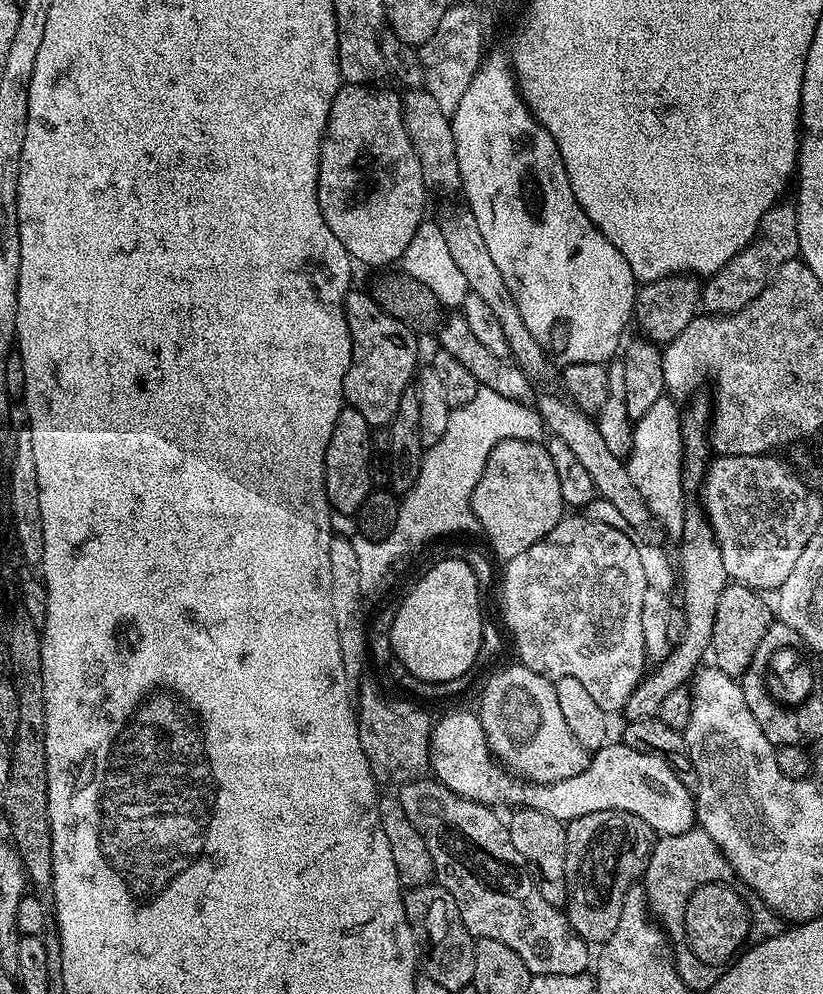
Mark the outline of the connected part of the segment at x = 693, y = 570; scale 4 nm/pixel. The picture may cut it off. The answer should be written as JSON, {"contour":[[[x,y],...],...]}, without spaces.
{"contour":[[[689,507],[684,513],[684,532],[678,537],[680,544],[680,566],[678,562],[678,576],[682,578],[679,588],[684,590],[684,601],[682,607],[686,614],[686,635],[682,642],[671,645],[668,657],[649,671],[641,680],[640,684],[632,693],[630,698],[624,700],[622,716],[625,721],[641,720],[651,716],[659,716],[663,700],[673,690],[685,687],[688,679],[696,672],[700,659],[705,659],[706,653],[712,646],[712,635],[714,634],[714,614],[718,610],[718,598],[722,590],[730,583],[726,574],[726,566],[722,566],[722,554],[712,533],[712,527],[708,524],[708,517],[704,515],[699,507]]]}

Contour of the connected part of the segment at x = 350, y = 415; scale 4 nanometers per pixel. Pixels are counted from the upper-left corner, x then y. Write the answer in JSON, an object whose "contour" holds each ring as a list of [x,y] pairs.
{"contour":[[[347,406],[340,409],[338,422],[334,422],[334,434],[330,434],[330,446],[326,446],[326,462],[324,463],[324,485],[328,502],[337,513],[359,512],[362,502],[366,502],[368,493],[373,491],[373,431],[373,425],[368,424],[366,418],[358,414],[358,410]]]}

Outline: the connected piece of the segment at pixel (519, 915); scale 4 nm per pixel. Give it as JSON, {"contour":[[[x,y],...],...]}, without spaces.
{"contour":[[[434,778],[424,779],[409,779],[399,789],[398,799],[402,810],[406,810],[406,818],[410,818],[410,822],[414,822],[414,826],[420,831],[422,838],[426,838],[426,846],[430,850],[430,858],[434,862],[434,870],[436,871],[435,879],[438,881],[439,887],[446,889],[450,894],[450,898],[454,898],[454,902],[458,902],[458,914],[462,914],[462,922],[466,926],[468,933],[473,938],[494,938],[498,942],[502,942],[503,945],[510,946],[510,950],[514,950],[514,954],[518,954],[518,958],[522,958],[522,962],[533,976],[545,976],[546,974],[582,974],[583,972],[588,972],[590,968],[590,960],[588,964],[588,951],[590,951],[588,941],[582,939],[574,931],[570,926],[567,915],[557,905],[546,902],[546,898],[542,898],[542,890],[538,890],[536,881],[532,879],[532,875],[524,867],[522,854],[518,854],[518,850],[514,850],[514,846],[510,842],[508,825],[502,819],[502,816],[500,820],[499,814],[496,813],[499,811],[487,804],[479,804],[473,800],[463,800],[461,796],[455,796],[449,788],[443,788]]]}

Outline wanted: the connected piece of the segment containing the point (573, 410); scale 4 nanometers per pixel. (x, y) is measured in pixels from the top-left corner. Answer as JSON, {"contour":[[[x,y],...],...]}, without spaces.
{"contour":[[[544,396],[538,403],[538,411],[541,420],[544,421],[544,427],[553,437],[566,446],[570,446],[570,451],[582,462],[582,466],[589,472],[590,478],[594,478],[598,496],[602,499],[609,500],[614,507],[620,511],[623,523],[629,529],[637,528],[640,532],[657,531],[658,525],[656,517],[646,506],[646,498],[638,494],[638,486],[634,486],[633,480],[630,479],[627,463],[621,457],[610,454],[602,434],[598,434],[595,419],[587,412],[581,412],[575,404],[567,399],[559,400],[556,396]]]}

